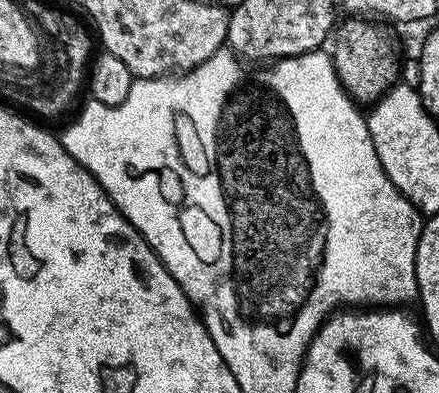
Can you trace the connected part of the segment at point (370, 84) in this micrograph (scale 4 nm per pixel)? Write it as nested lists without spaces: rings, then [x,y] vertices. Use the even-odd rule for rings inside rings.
[[[349,17],[346,23],[336,28],[335,38],[331,43],[333,68],[348,93],[349,98],[361,105],[372,105],[398,82],[399,58],[397,59],[397,43],[385,26],[365,17]],[[373,22],[373,23],[368,23]],[[337,35],[337,40],[336,39]]]

